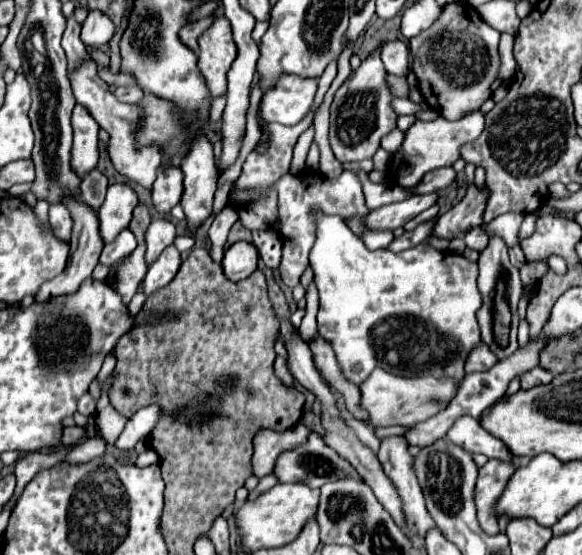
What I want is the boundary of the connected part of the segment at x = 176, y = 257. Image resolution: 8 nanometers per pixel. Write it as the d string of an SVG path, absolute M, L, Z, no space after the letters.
M170 246L150 264L148 274L144 276L144 282L142 282L142 292L150 296L152 292L168 284L176 276L178 268L180 268L180 252L174 246Z

